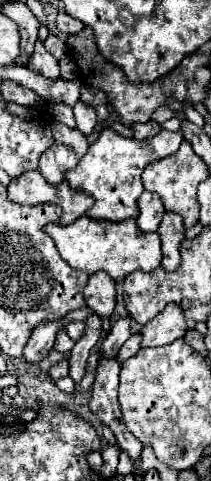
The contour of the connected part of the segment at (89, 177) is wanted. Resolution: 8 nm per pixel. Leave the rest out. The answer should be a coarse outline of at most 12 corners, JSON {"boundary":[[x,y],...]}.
{"boundary":[[100,131],[66,173],[94,197],[88,217],[138,215],[142,169],[178,151],[184,133],[124,139]]}

